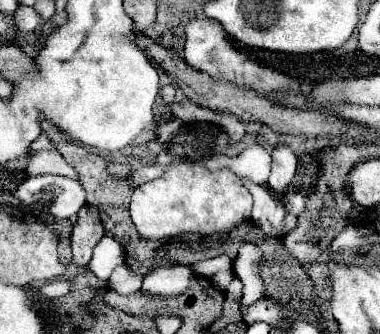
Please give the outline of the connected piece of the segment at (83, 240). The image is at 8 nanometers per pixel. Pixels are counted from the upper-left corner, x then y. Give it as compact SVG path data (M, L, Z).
M85 205L79 211L79 219L73 225L73 263L71 267L87 267L91 261L93 247L105 235L101 217L95 207Z

